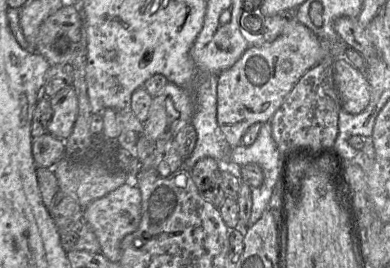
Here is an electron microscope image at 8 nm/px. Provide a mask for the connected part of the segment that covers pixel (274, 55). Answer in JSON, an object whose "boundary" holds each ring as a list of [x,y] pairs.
{"boundary":[[[291,20],[271,43],[250,46],[236,63],[218,75],[217,123],[231,148],[241,145],[247,129],[255,123],[271,120],[299,79],[313,66],[325,59],[325,50],[316,35],[296,20]]]}

